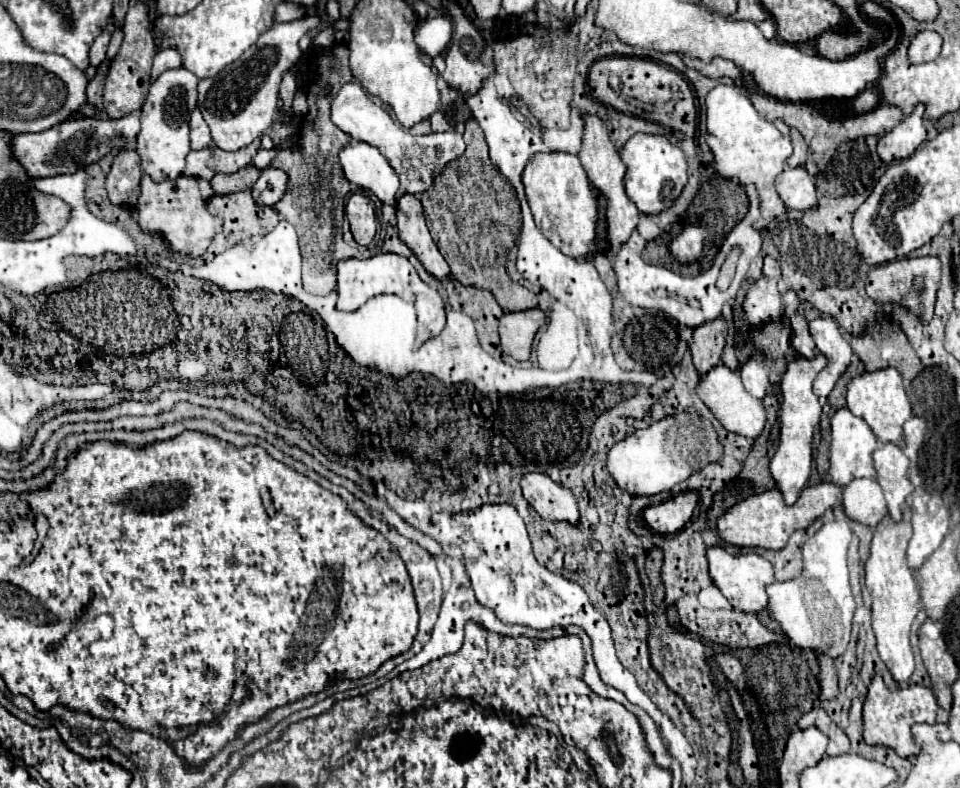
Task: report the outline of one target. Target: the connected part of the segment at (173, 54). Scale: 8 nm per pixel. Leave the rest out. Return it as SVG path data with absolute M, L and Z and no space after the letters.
M166 49L166 51L158 51L154 57L154 67L152 67L152 77L158 77L164 69L174 69L180 67L182 59L178 55L178 51L174 49Z

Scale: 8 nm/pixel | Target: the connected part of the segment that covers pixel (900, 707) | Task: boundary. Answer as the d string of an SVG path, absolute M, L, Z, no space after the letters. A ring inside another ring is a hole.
M874 677L872 685L868 689L868 697L864 703L864 741L868 745L882 745L894 749L900 757L914 757L918 755L920 747L914 743L910 727L914 723L936 723L936 711L938 703L934 699L932 689L910 685L906 689L890 691L882 677Z

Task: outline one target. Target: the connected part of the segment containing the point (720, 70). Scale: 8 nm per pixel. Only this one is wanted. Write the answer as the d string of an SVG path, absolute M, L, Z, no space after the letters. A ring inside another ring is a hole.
M714 57L710 63L704 63L704 75L712 77L712 79L730 77L730 79L734 79L736 85L740 85L740 69L732 61L722 59L722 57Z

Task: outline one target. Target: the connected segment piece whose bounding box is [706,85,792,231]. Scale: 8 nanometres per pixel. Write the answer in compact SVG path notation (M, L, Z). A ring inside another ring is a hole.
M716 85L706 95L706 115L708 115L708 137L706 143L714 153L714 169L724 179L736 181L740 185L754 183L760 197L760 217L754 227L764 229L774 217L786 211L774 181L782 173L786 159L792 155L790 137L782 135L770 121L766 121L752 105L752 101L742 95L734 85Z

